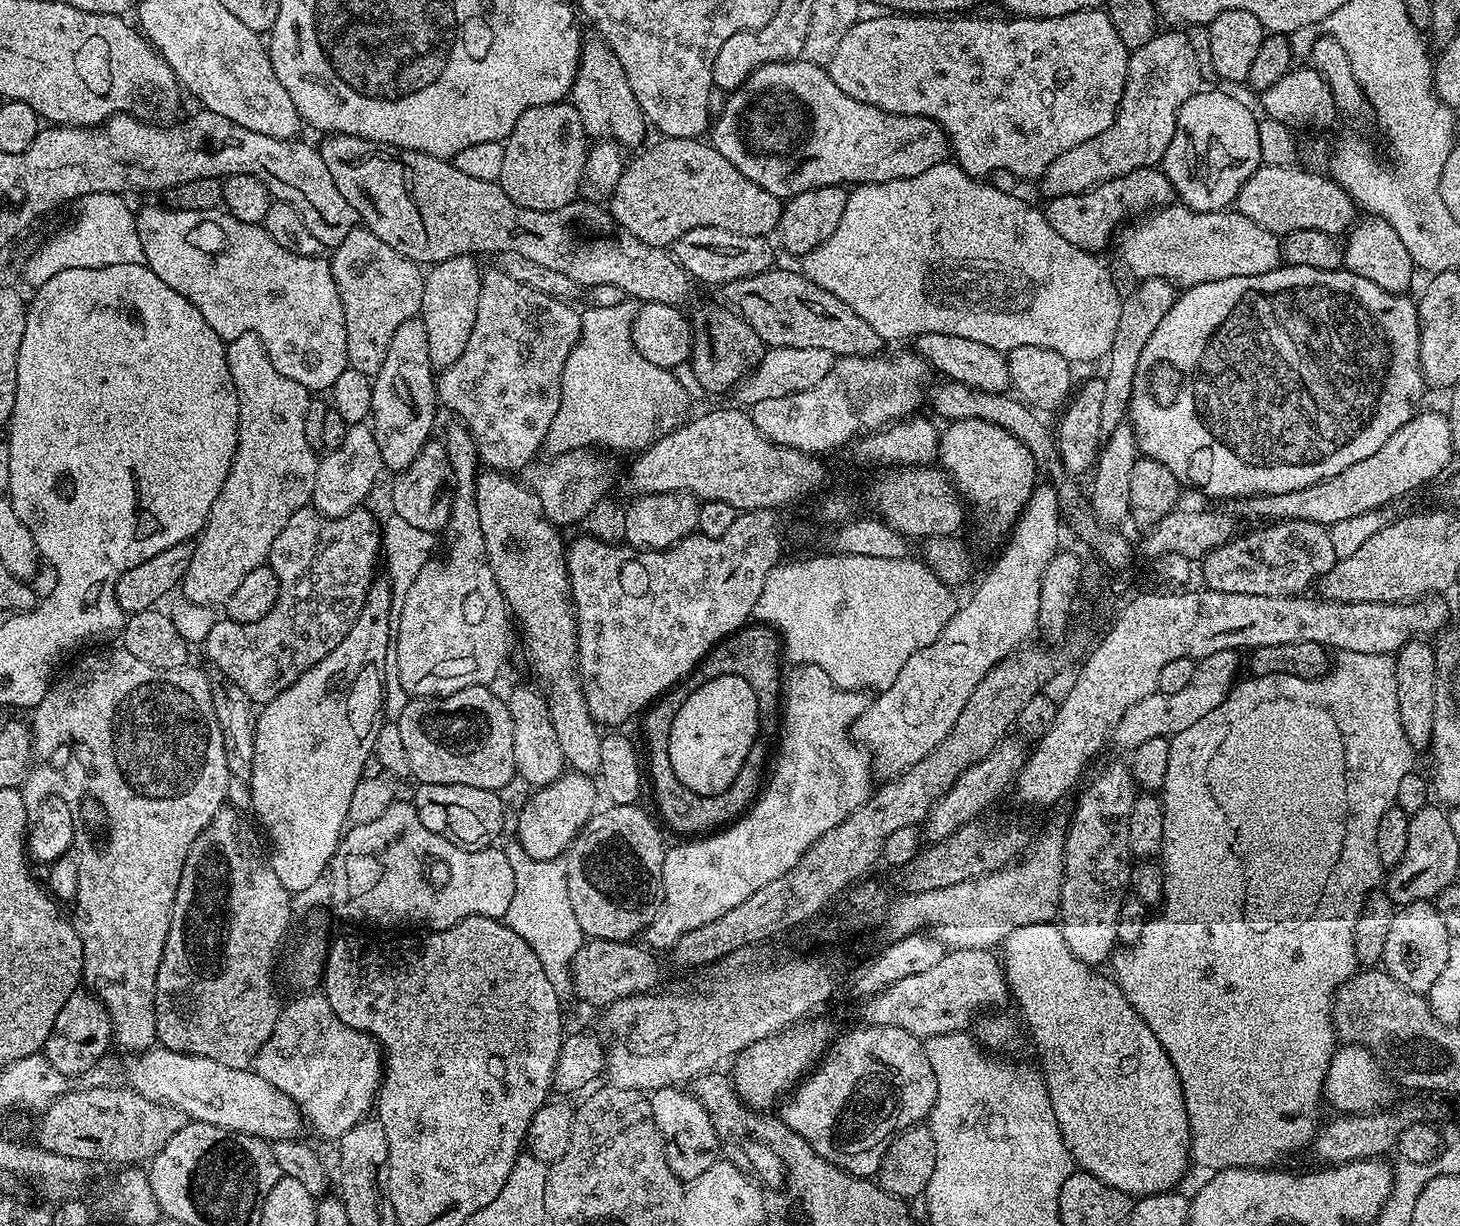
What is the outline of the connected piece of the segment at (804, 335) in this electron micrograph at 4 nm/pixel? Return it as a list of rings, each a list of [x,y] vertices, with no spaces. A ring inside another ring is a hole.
[[[776,266],[757,276],[735,280],[719,289],[719,299],[741,316],[768,348],[798,346],[830,350],[836,358],[874,356],[881,351],[881,338],[874,334],[870,322],[858,318],[842,298],[834,298],[834,294],[822,290],[822,286],[796,272],[787,272]]]

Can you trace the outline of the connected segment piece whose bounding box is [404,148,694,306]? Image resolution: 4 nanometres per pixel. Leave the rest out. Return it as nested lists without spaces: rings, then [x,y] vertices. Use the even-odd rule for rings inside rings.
[[[409,148],[404,150],[408,153],[408,156],[404,156],[404,164],[408,164],[408,168],[412,168],[412,184],[416,184],[416,200],[420,200],[420,212],[424,212],[424,224],[428,224],[428,240],[432,240],[432,252],[436,252],[436,256],[444,256],[449,260],[455,256],[472,256],[477,254],[476,252],[522,254],[522,258],[530,258],[530,262],[539,262],[540,265],[547,266],[549,270],[558,270],[561,274],[566,274],[566,278],[573,280],[581,289],[591,290],[598,286],[618,286],[624,291],[625,297],[645,304],[684,306],[684,303],[691,298],[694,281],[681,264],[676,261],[676,257],[672,255],[671,251],[668,248],[655,248],[638,238],[634,238],[634,234],[630,234],[617,220],[613,220],[611,211],[607,207],[599,208],[596,205],[599,203],[595,199],[587,198],[588,200],[584,200],[585,198],[578,198],[574,202],[562,206],[562,210],[526,210],[522,206],[510,202],[510,194],[506,194],[506,190],[502,190],[502,186],[497,181],[482,182],[478,178],[467,176],[464,171],[458,170],[456,163],[445,157],[431,156],[425,152],[410,150]]]

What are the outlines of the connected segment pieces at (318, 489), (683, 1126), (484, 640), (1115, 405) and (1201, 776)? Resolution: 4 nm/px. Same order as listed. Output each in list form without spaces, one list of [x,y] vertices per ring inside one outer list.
[[[364,422],[351,425],[346,438],[342,438],[342,446],[325,451],[319,457],[310,501],[311,507],[330,518],[345,516],[350,510],[361,507],[365,503],[364,496],[371,494],[372,487],[375,486],[383,468],[378,442],[374,438],[371,427]]]
[[[680,1086],[660,1088],[651,1093],[650,1099],[652,1117],[664,1136],[666,1162],[670,1162],[670,1170],[674,1170],[681,1182],[691,1182],[701,1174],[706,1174],[706,1170],[710,1170],[710,1166],[714,1166],[721,1159],[722,1151],[710,1114],[702,1106],[702,1102],[691,1091]]]
[[[452,422],[442,433],[442,439],[452,467],[452,505],[448,524],[442,533],[444,556],[433,555],[422,566],[422,570],[418,570],[418,578],[414,578],[404,603],[399,605],[398,619],[394,624],[396,676],[400,679],[401,686],[409,692],[407,695],[412,698],[439,698],[470,686],[491,685],[491,680],[499,674],[500,667],[508,656],[510,613],[502,590],[494,578],[494,570],[490,570],[490,558],[486,558],[486,538],[478,522],[476,478],[481,471],[482,461],[476,452],[474,438],[463,424]]]
[[[1164,279],[1139,281],[1136,288],[1123,297],[1120,303],[1117,333],[1106,357],[1106,372],[1102,374],[1105,383],[1105,400],[1101,405],[1101,437],[1108,437],[1127,417],[1129,400],[1132,397],[1133,378],[1136,377],[1138,358],[1146,346],[1147,339],[1154,334],[1178,295],[1175,285]]]
[[[1336,652],[1334,663],[1329,667],[1326,675],[1319,680],[1303,680],[1290,674],[1270,674],[1269,676],[1253,676],[1244,678],[1233,687],[1232,691],[1206,718],[1198,718],[1194,726],[1189,726],[1182,730],[1182,734],[1171,737],[1170,740],[1170,762],[1166,762],[1166,778],[1162,789],[1162,799],[1164,801],[1164,825],[1162,826],[1162,842],[1164,850],[1162,853],[1162,867],[1164,869],[1164,898],[1159,905],[1160,916],[1148,918],[1145,922],[1142,934],[1136,944],[1131,945],[1132,956],[1127,956],[1124,950],[1117,950],[1110,957],[1111,975],[1116,981],[1116,985],[1126,994],[1130,1006],[1138,1010],[1142,1022],[1154,1030],[1154,1038],[1162,1042],[1162,1050],[1174,1062],[1174,1070],[1182,1082],[1182,1094],[1186,1102],[1186,1114],[1188,1115],[1188,1125],[1192,1135],[1191,1159],[1196,1160],[1207,1170],[1219,1170],[1221,1168],[1264,1168],[1272,1166],[1275,1160],[1283,1158],[1287,1152],[1296,1152],[1299,1148],[1307,1149],[1312,1141],[1316,1139],[1318,1129],[1321,1127],[1320,1104],[1322,1105],[1322,1093],[1324,1090],[1324,1079],[1326,1070],[1332,1061],[1332,1053],[1338,1047],[1338,1037],[1336,1027],[1332,1024],[1332,997],[1336,990],[1343,986],[1358,971],[1356,963],[1356,951],[1354,950],[1354,930],[1358,926],[1360,913],[1364,911],[1366,897],[1368,893],[1375,892],[1382,884],[1382,865],[1378,858],[1378,822],[1396,803],[1398,794],[1398,782],[1406,778],[1408,772],[1413,771],[1412,756],[1414,750],[1410,746],[1406,734],[1402,730],[1402,722],[1398,718],[1398,682],[1396,681],[1396,661],[1392,656],[1382,654],[1354,654],[1353,652]]]

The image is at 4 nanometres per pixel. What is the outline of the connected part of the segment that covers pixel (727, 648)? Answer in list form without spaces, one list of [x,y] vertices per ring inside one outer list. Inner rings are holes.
[[[750,624],[739,631],[720,640],[704,656],[676,687],[671,689],[675,695],[681,695],[681,703],[690,698],[690,694],[699,686],[704,686],[708,680],[716,677],[740,677],[750,684],[755,698],[758,699],[759,734],[756,739],[764,742],[766,747],[775,745],[779,730],[779,712],[782,708],[782,672],[780,676],[780,656],[782,660],[782,642],[775,629],[767,625]]]

